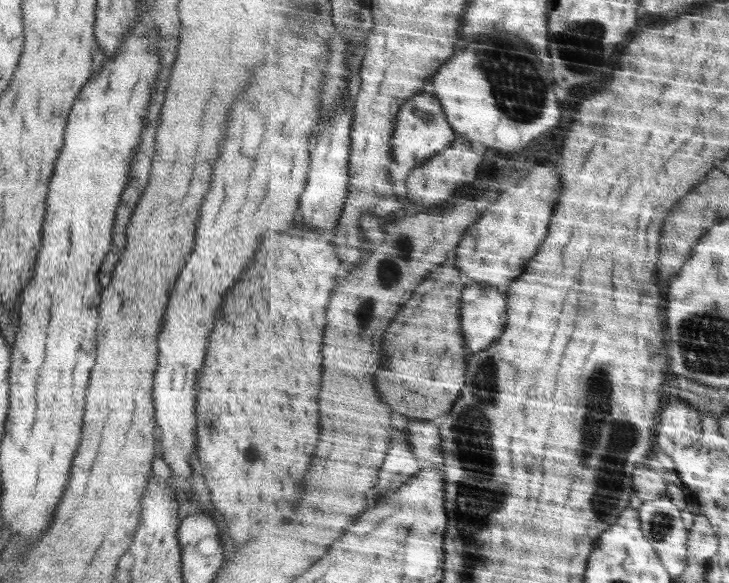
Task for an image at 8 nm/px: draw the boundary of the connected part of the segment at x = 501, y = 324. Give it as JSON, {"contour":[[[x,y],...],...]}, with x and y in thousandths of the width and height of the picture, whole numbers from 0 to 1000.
{"contour":[[[661,487],[642,491],[642,501],[636,501],[635,564],[647,607],[674,595],[693,571],[700,535],[700,516],[694,508],[697,501],[687,503],[680,491]]]}

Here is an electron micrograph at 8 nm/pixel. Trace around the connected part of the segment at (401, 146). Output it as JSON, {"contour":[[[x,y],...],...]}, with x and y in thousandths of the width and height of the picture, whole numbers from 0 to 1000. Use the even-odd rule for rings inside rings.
{"contour":[[[575,161],[560,170],[547,192],[546,218],[542,223],[543,280],[560,285],[565,293],[587,280],[602,261],[613,259],[628,237],[606,172],[595,161]]]}

